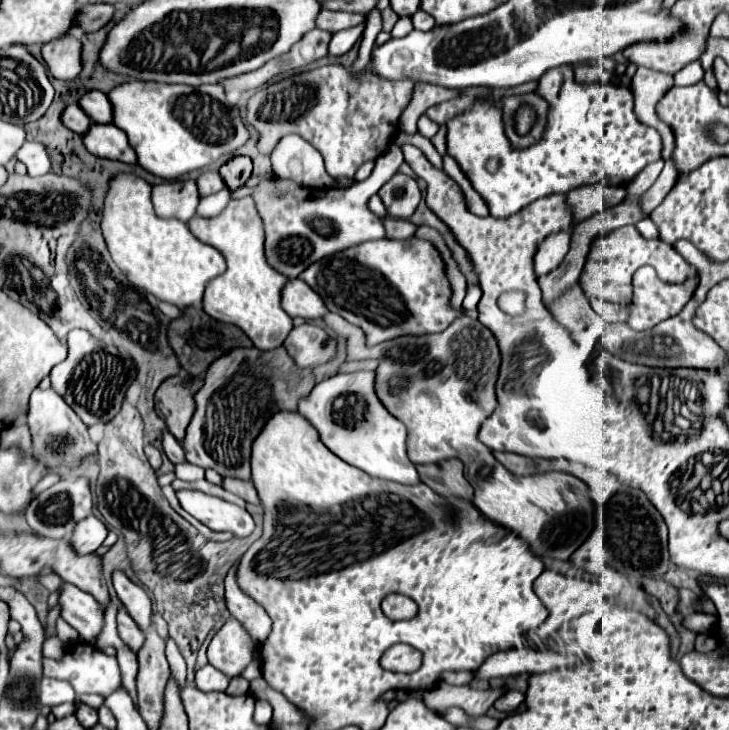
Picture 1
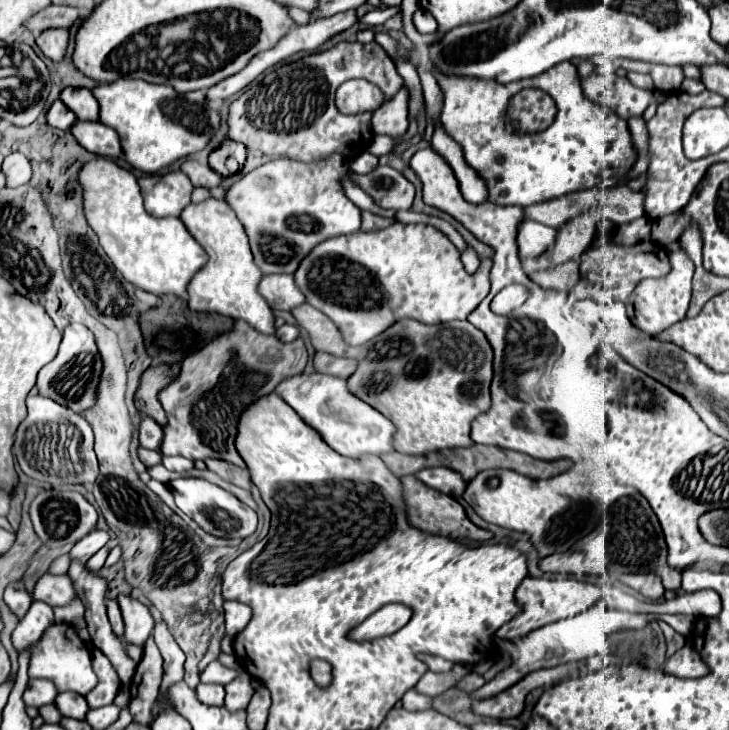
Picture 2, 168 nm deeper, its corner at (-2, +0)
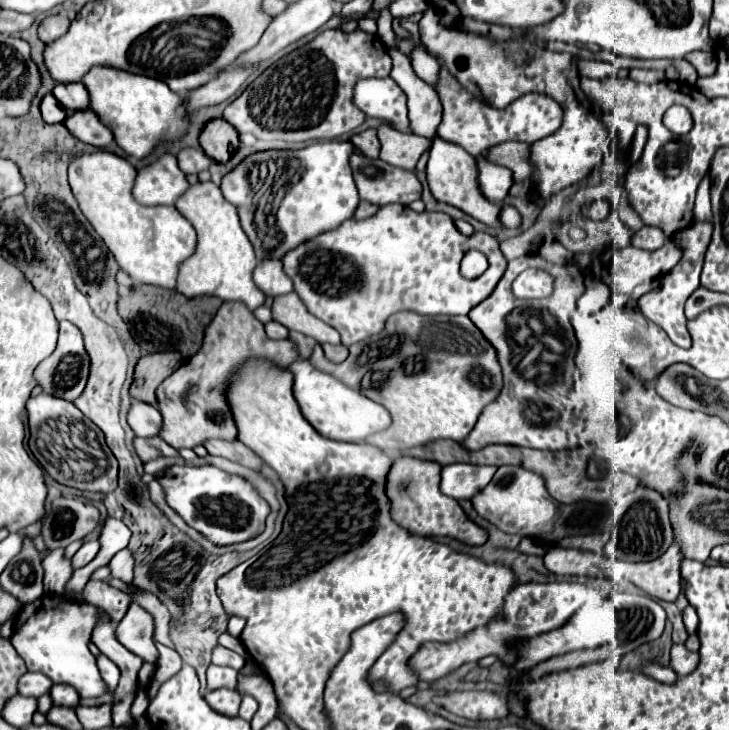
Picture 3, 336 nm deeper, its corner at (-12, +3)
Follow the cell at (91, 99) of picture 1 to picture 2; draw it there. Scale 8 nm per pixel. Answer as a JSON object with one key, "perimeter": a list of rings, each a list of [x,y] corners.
{"perimeter":[[[66,87],[58,99],[80,119],[80,121],[96,121],[98,119],[98,101],[94,99],[90,89],[74,89]]]}

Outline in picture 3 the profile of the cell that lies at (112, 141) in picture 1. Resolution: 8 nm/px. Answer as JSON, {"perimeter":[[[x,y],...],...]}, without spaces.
{"perimeter":[[[78,110],[70,114],[64,124],[78,140],[92,144],[96,148],[106,148],[114,142],[112,130],[100,122],[94,110]]]}

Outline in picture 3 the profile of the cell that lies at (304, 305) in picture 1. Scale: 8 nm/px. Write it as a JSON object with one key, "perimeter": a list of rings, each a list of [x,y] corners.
{"perimeter":[[[262,260],[256,266],[254,282],[266,296],[284,296],[294,292],[294,284],[290,276],[284,272],[280,260]]]}

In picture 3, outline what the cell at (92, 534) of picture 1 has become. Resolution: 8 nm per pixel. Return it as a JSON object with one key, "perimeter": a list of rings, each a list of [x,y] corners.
{"perimeter":[[[98,540],[84,542],[82,548],[74,554],[74,558],[72,558],[72,566],[74,566],[74,568],[82,568],[82,566],[86,566],[86,564],[98,554],[98,550],[100,550],[100,542],[98,542]]]}

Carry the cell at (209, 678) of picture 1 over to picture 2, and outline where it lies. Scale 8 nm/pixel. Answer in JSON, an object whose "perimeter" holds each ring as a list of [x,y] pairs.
{"perimeter":[[[200,683],[196,687],[196,693],[198,693],[198,699],[206,705],[224,705],[224,687],[222,685],[204,685]]]}

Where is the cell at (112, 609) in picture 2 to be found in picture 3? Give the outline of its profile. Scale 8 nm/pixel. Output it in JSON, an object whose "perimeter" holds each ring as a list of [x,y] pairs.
{"perimeter":[[[90,580],[82,590],[82,594],[90,604],[102,608],[112,618],[114,624],[118,624],[124,618],[132,602],[128,594],[112,588],[108,582],[96,582],[96,580]]]}

